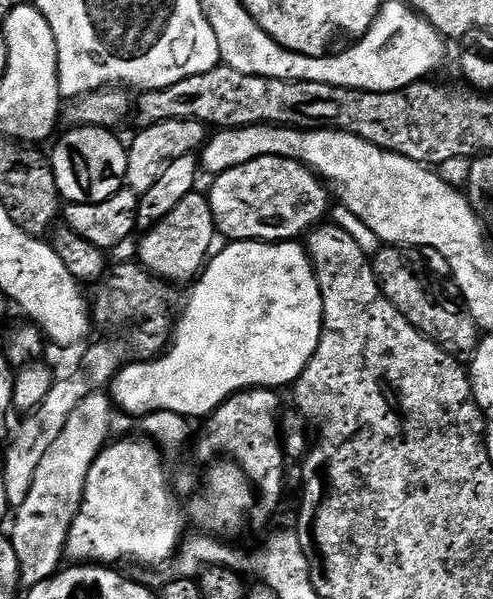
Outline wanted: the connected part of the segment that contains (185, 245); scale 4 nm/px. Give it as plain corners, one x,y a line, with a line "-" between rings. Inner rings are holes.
201,191
190,193
182,202
176,203
167,217
155,220
151,225
154,226
143,235
138,245
136,257
141,265
167,283
189,282
197,278
215,248
216,230
209,196

